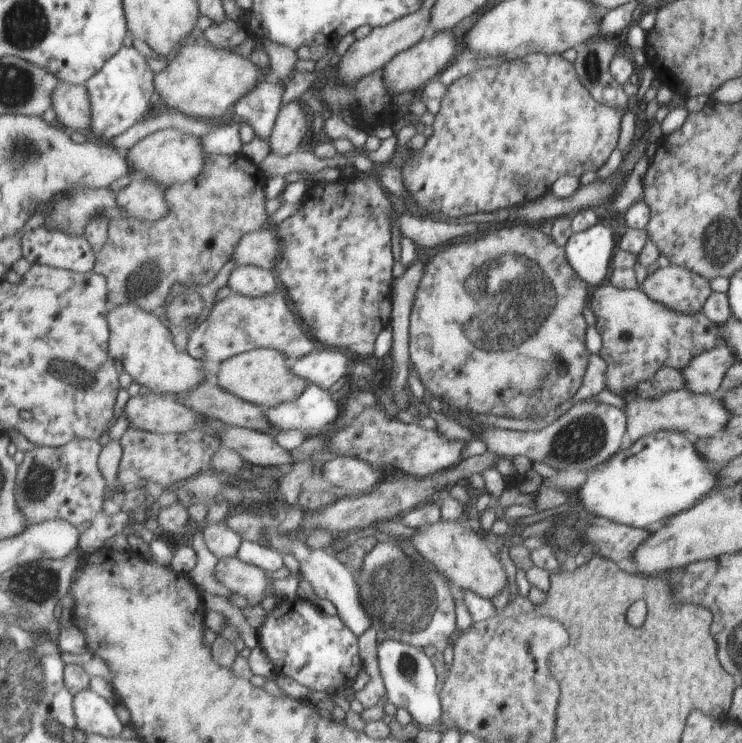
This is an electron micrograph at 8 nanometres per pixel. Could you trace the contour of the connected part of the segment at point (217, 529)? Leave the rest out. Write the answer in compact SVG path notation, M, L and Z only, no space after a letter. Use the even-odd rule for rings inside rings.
M223 522L205 525L203 538L206 548L219 559L235 557L243 543L240 534L236 534L235 530L228 528Z

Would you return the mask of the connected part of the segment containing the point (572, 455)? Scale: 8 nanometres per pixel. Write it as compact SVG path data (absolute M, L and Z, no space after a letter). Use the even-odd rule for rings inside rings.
M578 401L567 412L559 416L552 424L537 431L515 431L499 429L484 425L470 428L485 445L488 452L494 452L498 458L512 459L514 456L524 455L530 462L542 462L550 465L555 471L576 470L586 472L597 464L602 464L612 457L620 448L622 436L627 431L626 414L619 407L608 405L604 402Z

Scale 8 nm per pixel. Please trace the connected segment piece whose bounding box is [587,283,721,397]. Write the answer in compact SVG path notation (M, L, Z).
M602 283L587 306L594 312L594 326L602 338L599 355L607 366L606 387L620 397L652 380L658 368L682 370L692 358L721 343L718 325L703 311L694 316L674 312L648 298L639 288L618 289L611 283Z

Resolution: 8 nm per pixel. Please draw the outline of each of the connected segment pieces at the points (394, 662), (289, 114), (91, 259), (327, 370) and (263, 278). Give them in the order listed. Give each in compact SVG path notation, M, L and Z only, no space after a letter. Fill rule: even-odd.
M386 638L376 646L375 655L382 682L386 686L386 696L398 708L405 708L410 718L422 727L437 727L442 722L442 706L440 706L440 684L436 676L436 667L423 649L404 644L394 638Z
M294 100L279 109L269 138L271 152L274 154L288 156L306 141L308 126L303 106Z
M45 223L24 232L19 241L22 258L32 265L87 273L93 270L96 263L96 252L83 235L72 236L58 228L48 228Z
M322 346L300 357L291 367L296 376L308 384L324 390L332 388L342 376L349 372L348 356L342 348Z
M238 266L231 272L227 285L234 293L247 297L264 296L280 288L274 271L258 266Z

